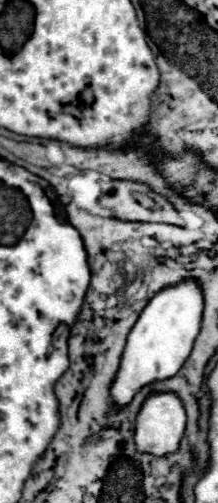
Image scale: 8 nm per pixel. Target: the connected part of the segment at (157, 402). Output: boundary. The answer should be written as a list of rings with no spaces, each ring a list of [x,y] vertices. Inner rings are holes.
[[[171,392],[151,394],[137,416],[137,450],[151,456],[169,456],[179,450],[183,432],[185,410],[181,400]]]

